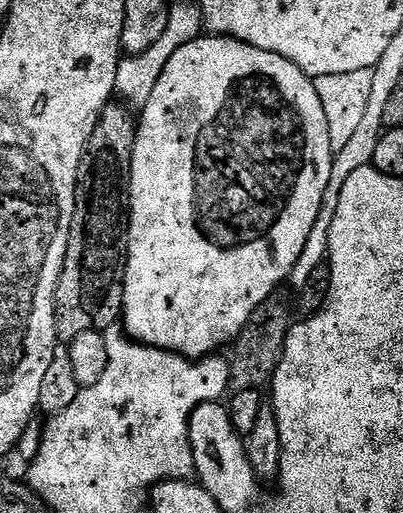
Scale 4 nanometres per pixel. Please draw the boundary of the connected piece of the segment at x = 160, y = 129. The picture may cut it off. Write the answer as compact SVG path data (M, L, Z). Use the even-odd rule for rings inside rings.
M199 36L196 40L184 44L184 48L180 48L180 52L176 52L176 56L172 56L172 60L168 60L168 68L164 68L164 73L160 75L156 88L152 88L152 100L148 100L148 104L140 112L140 121L137 123L136 129L138 135L134 141L134 155L130 169L130 236L126 243L126 279L124 280L124 304L120 322L125 333L133 341L141 342L144 346L154 346L158 350L167 350L173 354L179 354L181 358L191 360L205 358L221 351L218 350L221 346L229 347L244 328L244 324L248 324L252 312L256 312L256 308L260 308L260 304L264 304L264 300L271 298L277 291L274 289L282 281L285 283L289 279L290 273L296 268L296 264L304 252L304 244L308 244L312 224L316 224L316 216L320 216L320 204L324 200L324 192L328 188L328 176L332 176L332 164L336 151L328 140L328 119L324 116L320 96L316 96L314 79L307 76L300 68L296 68L296 64L292 64L292 60L284 60L284 56L276 56L276 52L264 52L260 48L252 48L252 44L244 44L234 38Z

